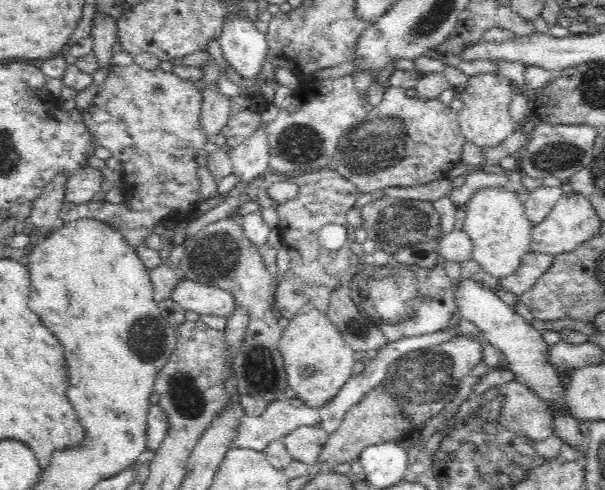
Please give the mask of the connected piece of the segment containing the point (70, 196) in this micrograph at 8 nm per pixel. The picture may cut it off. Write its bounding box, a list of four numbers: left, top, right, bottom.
[65,166,104,204]

